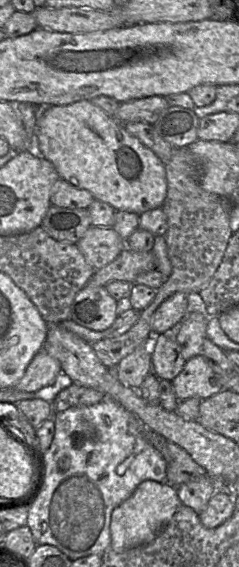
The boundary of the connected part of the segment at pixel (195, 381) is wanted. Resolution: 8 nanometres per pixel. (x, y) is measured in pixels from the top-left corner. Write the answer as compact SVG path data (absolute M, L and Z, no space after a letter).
M201 354L187 360L171 384L178 401L194 397L206 399L222 390L218 375Z

